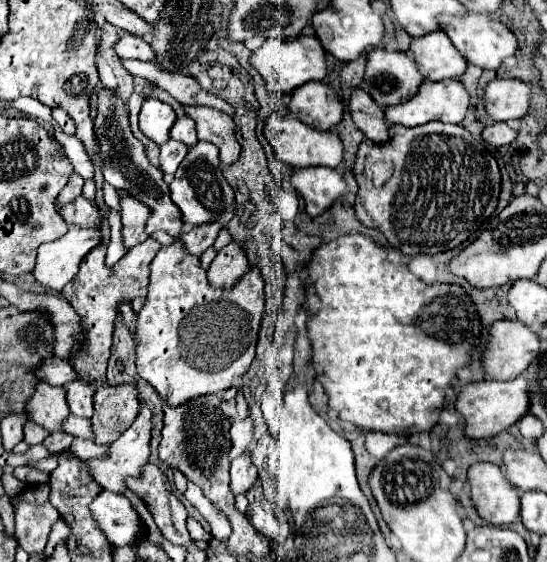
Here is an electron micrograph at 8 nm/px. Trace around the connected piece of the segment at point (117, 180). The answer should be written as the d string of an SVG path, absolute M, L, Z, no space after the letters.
M102 83L96 87L98 103L96 103L96 117L94 117L94 135L98 139L98 153L102 157L102 175L106 183L118 187L120 191L126 191L126 195L134 195L134 199L142 199L150 207L150 219L146 219L145 232L150 235L154 231L166 231L172 237L180 237L182 233L182 221L180 221L180 209L172 203L168 185L162 179L162 171L154 167L144 151L144 145L132 135L130 131L130 119L128 109L124 101L106 89Z

